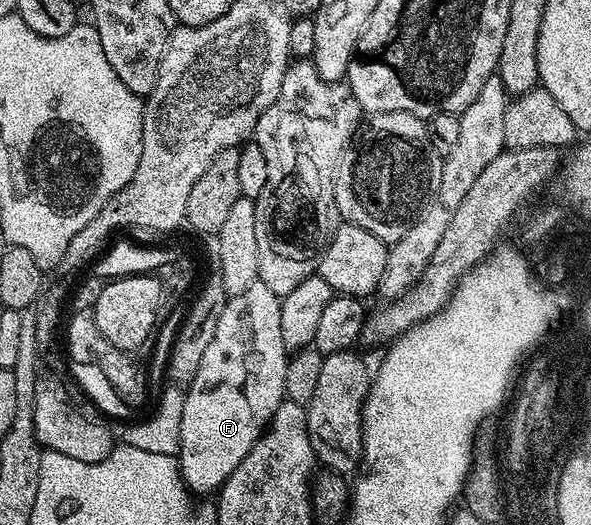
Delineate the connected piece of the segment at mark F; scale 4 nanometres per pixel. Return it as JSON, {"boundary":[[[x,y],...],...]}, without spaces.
{"boundary":[[[260,280],[248,287],[248,291],[240,291],[240,295],[227,300],[220,323],[216,323],[216,335],[204,350],[200,371],[196,371],[196,379],[192,379],[185,390],[184,415],[180,419],[180,447],[176,456],[182,481],[191,494],[217,494],[228,475],[240,467],[240,459],[244,459],[244,455],[248,455],[248,451],[252,451],[252,447],[261,439],[276,407],[280,407],[286,396],[284,375],[288,351],[284,347],[284,339],[280,339],[281,306],[278,296],[268,291]]]}

